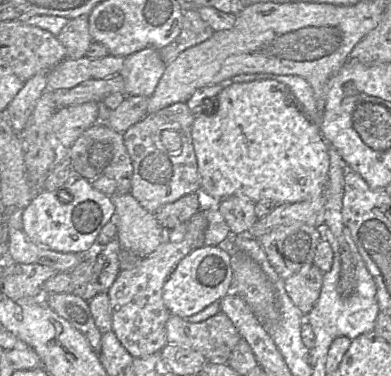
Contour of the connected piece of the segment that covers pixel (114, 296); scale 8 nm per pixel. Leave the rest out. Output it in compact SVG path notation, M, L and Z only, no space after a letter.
M200 209L189 221L187 221L187 232L183 240L169 241L165 239L156 250L147 257L141 259L135 267L128 270L120 270L114 283L108 289L107 293L109 295L110 307L112 309L112 331L134 358L147 357L159 353L162 348L168 345L166 339L166 323L171 313L166 308L162 298L163 286L178 263L184 257L195 249L205 245L204 234L207 224L208 222L204 212Z

